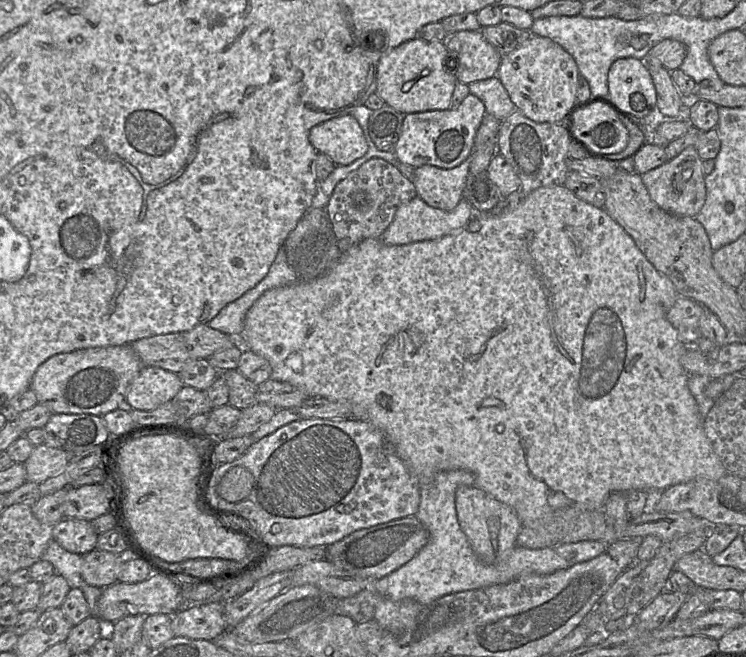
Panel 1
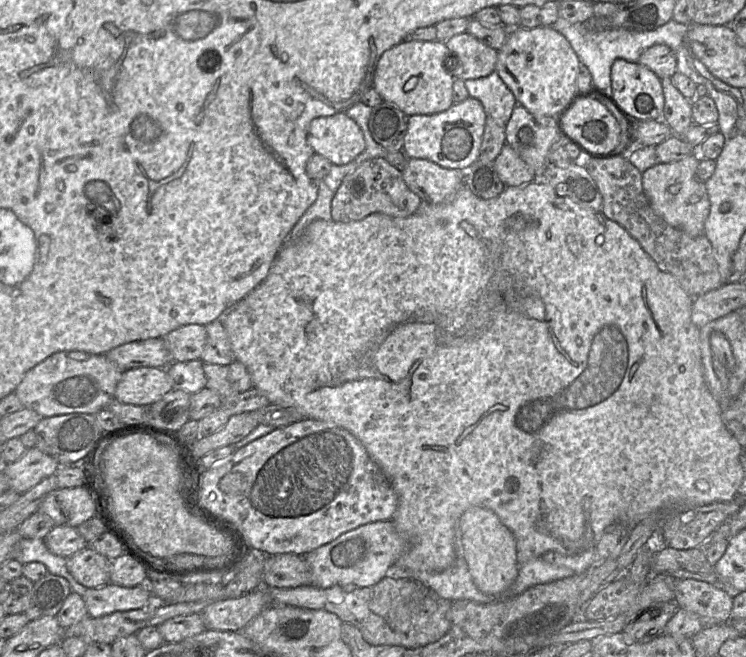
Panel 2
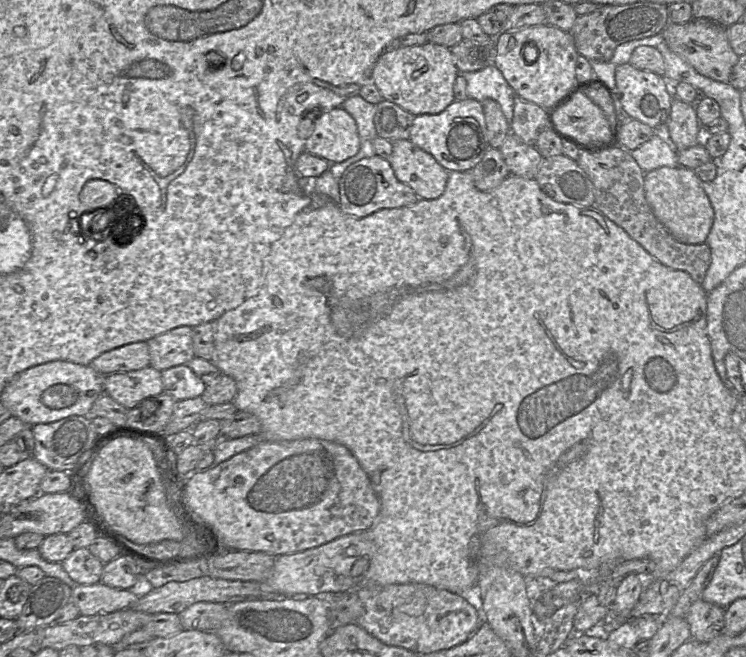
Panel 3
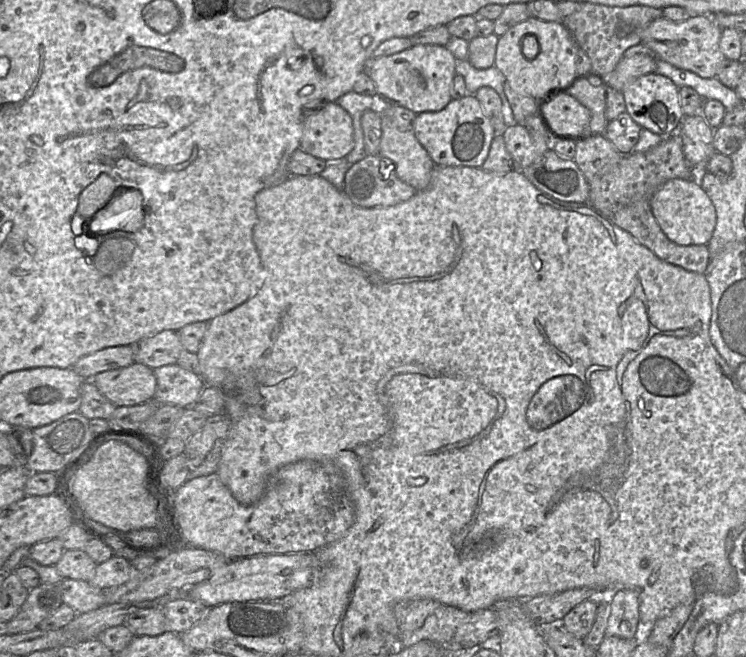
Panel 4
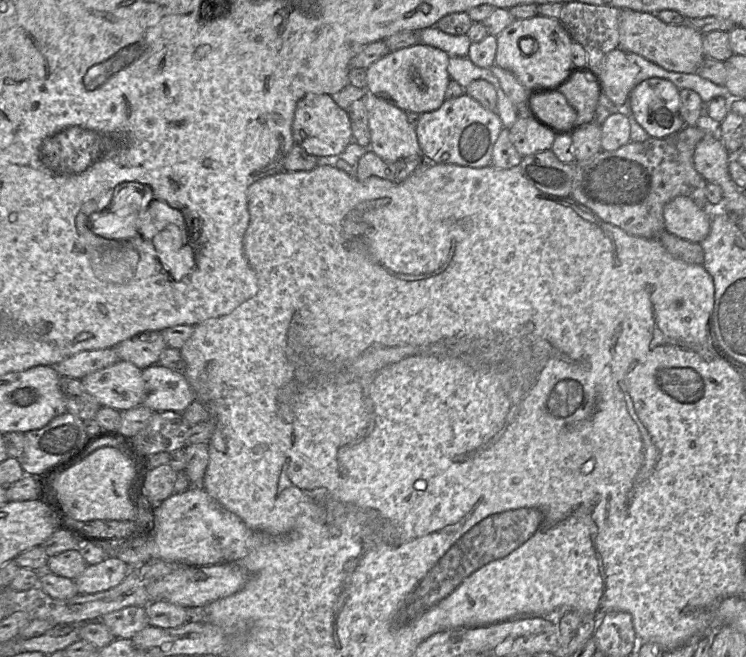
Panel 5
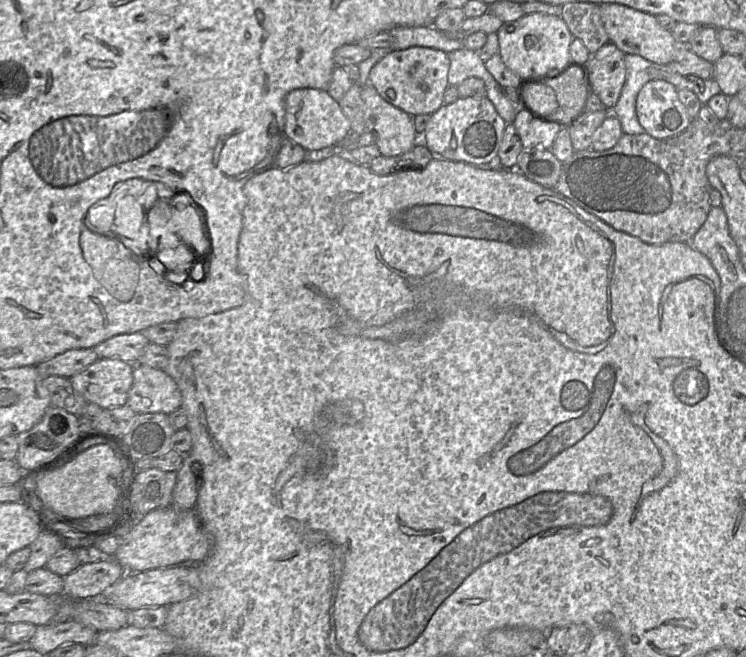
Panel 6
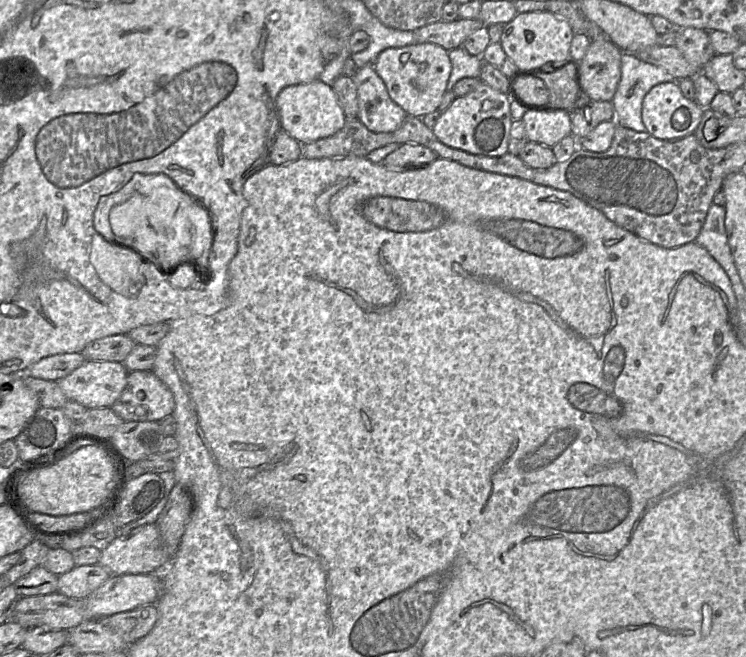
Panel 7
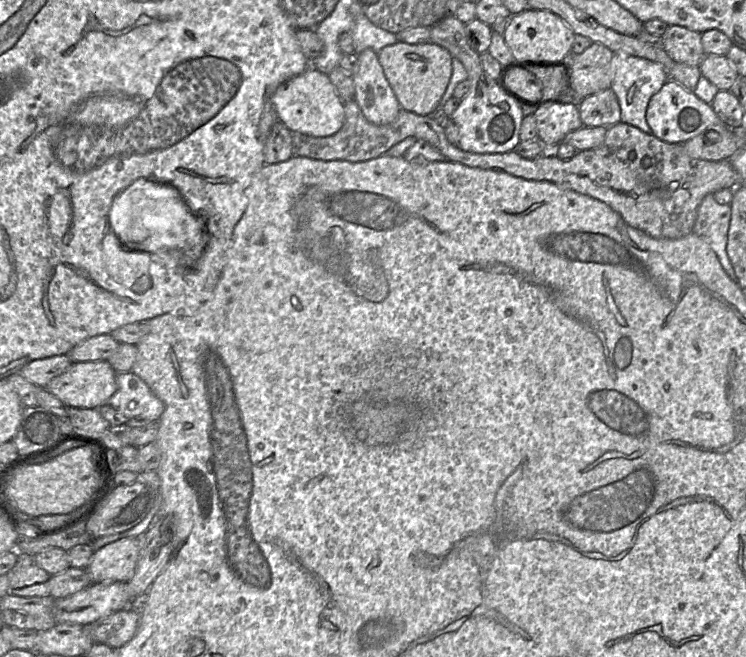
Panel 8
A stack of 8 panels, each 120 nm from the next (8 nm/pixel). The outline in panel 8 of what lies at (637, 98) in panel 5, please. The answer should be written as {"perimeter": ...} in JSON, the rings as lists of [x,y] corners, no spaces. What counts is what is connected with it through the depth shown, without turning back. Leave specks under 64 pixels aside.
{"perimeter":[[[670,78],[650,98],[646,110],[646,121],[654,136],[671,144],[684,144],[705,131],[710,125],[727,126],[719,119],[710,104],[705,103],[694,92],[688,91]]]}

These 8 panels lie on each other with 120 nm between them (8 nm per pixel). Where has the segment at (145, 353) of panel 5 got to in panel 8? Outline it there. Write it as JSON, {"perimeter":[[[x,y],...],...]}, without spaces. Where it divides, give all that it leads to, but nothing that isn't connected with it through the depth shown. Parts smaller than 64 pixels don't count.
{"perimeter":[[[101,334],[81,341],[67,355],[73,363],[107,360],[119,345],[110,334]]]}

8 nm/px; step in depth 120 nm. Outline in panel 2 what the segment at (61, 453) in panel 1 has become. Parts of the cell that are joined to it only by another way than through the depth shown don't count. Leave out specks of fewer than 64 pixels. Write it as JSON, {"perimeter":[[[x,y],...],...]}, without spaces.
{"perimeter":[[[38,447],[27,449],[16,462],[7,465],[3,473],[9,481],[9,489],[23,494],[43,479],[55,475],[60,468],[59,462]]]}

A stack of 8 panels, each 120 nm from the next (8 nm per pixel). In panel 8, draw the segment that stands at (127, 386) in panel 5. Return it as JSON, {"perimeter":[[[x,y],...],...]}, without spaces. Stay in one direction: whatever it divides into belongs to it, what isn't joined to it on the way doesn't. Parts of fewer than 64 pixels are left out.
{"perimeter":[[[107,360],[76,362],[45,388],[67,406],[98,408],[117,390],[116,371]]]}

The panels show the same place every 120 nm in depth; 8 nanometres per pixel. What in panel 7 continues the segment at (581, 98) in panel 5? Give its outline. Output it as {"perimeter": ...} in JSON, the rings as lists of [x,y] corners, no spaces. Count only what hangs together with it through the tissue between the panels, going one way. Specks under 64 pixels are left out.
{"perimeter":[[[567,65],[552,72],[541,72],[538,76],[549,89],[547,104],[552,109],[575,110],[575,102],[580,92],[580,83],[575,80],[573,65]]]}

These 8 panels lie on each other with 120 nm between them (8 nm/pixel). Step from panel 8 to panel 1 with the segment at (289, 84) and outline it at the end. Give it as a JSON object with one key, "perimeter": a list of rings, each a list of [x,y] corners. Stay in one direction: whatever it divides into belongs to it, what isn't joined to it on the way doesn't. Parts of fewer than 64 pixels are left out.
{"perimeter":[[[342,114],[312,127],[309,141],[335,165],[349,165],[368,149],[362,129],[351,114]]]}

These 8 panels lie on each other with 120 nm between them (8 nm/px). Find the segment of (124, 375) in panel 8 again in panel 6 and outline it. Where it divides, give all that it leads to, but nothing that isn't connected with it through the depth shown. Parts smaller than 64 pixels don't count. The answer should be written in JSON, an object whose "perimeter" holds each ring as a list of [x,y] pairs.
{"perimeter":[[[135,365],[126,406],[136,414],[175,412],[182,406],[176,382],[165,371]]]}

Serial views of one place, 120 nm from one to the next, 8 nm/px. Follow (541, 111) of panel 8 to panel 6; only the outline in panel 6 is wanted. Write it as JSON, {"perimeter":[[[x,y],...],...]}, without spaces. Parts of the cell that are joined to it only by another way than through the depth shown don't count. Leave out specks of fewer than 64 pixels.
{"perimeter":[[[521,109],[513,125],[519,135],[523,148],[541,147],[550,149],[562,126],[551,120],[540,119]]]}

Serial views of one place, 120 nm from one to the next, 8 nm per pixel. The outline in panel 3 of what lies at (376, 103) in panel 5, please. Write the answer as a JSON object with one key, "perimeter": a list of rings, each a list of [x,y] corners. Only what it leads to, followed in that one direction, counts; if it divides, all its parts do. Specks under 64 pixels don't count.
{"perimeter":[[[409,139],[393,141],[392,148],[388,161],[399,181],[411,187],[419,199],[436,199],[442,195],[449,172],[431,154]]]}

